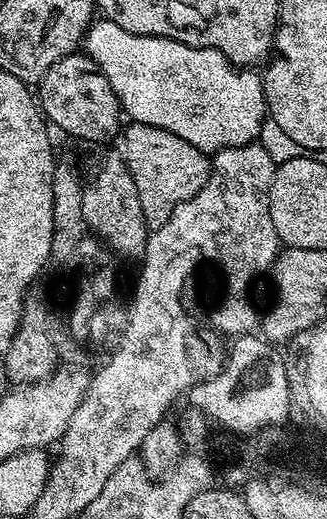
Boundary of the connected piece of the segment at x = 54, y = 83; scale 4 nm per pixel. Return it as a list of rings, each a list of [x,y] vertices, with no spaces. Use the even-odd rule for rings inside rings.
[[[86,53],[67,54],[61,60],[53,63],[49,68],[49,72],[45,72],[37,83],[37,101],[39,109],[43,112],[44,119],[54,129],[56,126],[57,129],[64,130],[65,133],[72,134],[75,138],[84,138],[87,142],[95,140],[107,142],[110,138],[118,139],[120,137],[121,125],[119,126],[119,118],[121,119],[121,107],[117,96],[113,92],[109,80],[105,80],[99,65],[91,58],[88,58]]]

